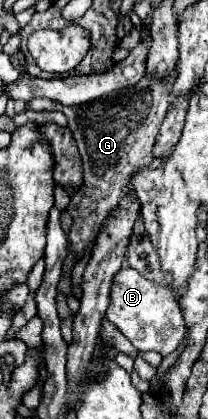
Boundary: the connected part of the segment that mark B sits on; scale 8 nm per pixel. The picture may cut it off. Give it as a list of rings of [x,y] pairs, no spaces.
[[[121,268],[117,272],[111,286],[111,304],[107,308],[107,318],[123,332],[123,336],[129,338],[129,342],[139,352],[153,350],[161,356],[167,356],[179,346],[185,336],[185,318],[179,302],[175,302],[173,296],[165,292],[165,288],[157,288],[155,282],[143,278],[133,268]]]

